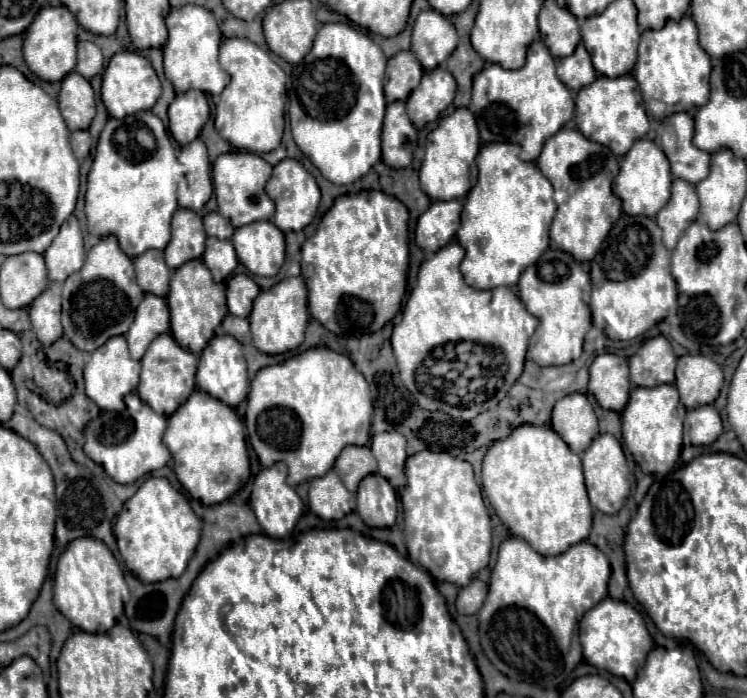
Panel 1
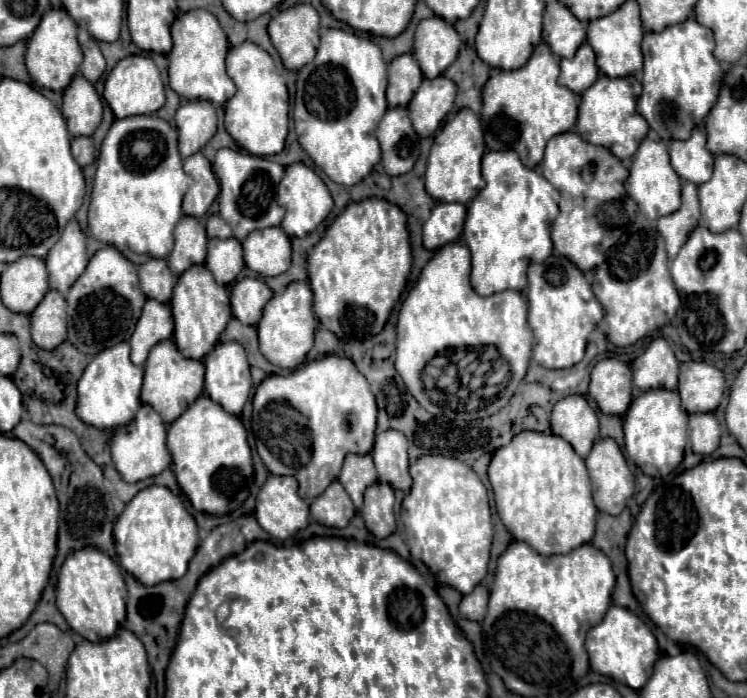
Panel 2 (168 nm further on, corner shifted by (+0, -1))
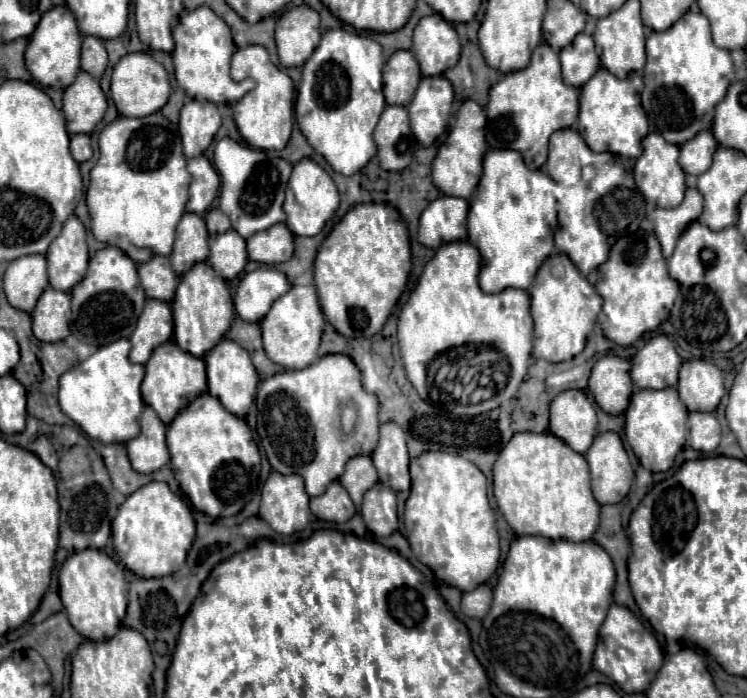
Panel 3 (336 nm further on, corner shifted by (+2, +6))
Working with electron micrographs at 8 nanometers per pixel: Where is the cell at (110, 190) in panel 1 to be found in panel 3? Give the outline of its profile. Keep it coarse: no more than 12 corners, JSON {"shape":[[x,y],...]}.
{"shape":[[117,117],[87,207],[97,241],[169,255],[189,171],[175,123]]}

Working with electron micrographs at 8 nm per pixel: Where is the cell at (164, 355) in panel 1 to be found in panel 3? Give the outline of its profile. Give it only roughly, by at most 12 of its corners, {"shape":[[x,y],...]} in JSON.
{"shape":[[173,341],[153,349],[143,401],[165,425],[207,391],[203,359]]}

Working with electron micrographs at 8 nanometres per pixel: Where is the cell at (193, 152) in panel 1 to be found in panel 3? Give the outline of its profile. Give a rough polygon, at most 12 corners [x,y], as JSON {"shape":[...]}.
{"shape":[[203,155],[189,159],[187,211],[203,215],[221,183]]}

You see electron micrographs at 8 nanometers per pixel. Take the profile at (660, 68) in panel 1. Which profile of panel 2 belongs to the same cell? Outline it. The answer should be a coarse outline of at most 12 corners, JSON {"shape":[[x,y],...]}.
{"shape":[[687,18],[645,32],[637,110],[687,140],[715,106],[711,30]]}

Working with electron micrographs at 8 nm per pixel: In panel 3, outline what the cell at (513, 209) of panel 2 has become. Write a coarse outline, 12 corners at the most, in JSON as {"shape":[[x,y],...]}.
{"shape":[[493,149],[469,199],[479,287],[527,289],[553,251],[555,181]]}

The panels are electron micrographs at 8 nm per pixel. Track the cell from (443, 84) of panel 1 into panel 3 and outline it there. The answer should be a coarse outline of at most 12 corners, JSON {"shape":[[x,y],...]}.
{"shape":[[423,77],[407,105],[413,133],[431,145],[447,127],[453,85]]}

